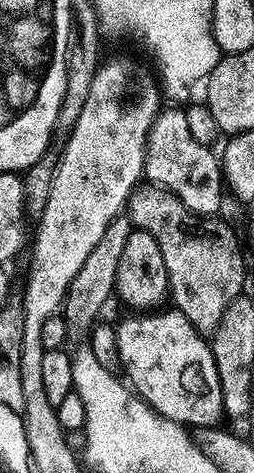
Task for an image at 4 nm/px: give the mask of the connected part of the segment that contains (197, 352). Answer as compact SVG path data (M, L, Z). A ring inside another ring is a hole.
M158 310L153 314L141 315L140 320L126 320L117 325L118 364L126 371L129 387L145 400L159 416L175 424L195 428L213 428L223 419L220 378L216 374L216 362L207 337L198 332L177 310Z

